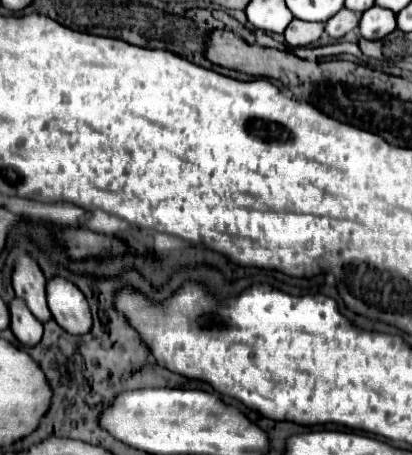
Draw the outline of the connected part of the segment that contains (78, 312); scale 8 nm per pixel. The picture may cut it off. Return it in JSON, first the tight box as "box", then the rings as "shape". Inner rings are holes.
{"box":[47,278,91,334],"shape":[[[67,278],[47,280],[47,304],[57,324],[69,334],[85,334],[91,328],[91,310],[81,290]]]}

